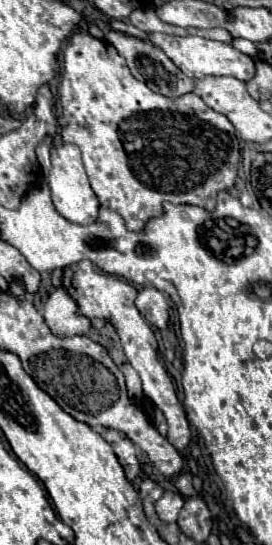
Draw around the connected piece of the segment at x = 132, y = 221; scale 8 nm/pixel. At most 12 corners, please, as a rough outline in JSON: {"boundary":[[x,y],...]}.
{"boundary":[[71,35],[62,140],[132,232],[216,208],[240,138],[196,94]]}

